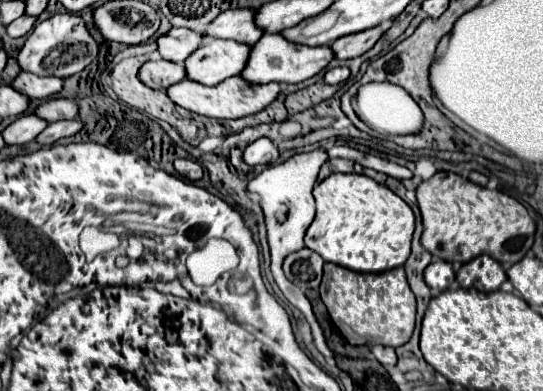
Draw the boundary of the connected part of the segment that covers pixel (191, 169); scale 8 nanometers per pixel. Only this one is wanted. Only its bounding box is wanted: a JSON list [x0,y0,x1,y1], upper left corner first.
[174,159,204,181]

